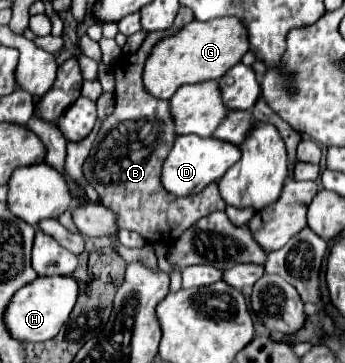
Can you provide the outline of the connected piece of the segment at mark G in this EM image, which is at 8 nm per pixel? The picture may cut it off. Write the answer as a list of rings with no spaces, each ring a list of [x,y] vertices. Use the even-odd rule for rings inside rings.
[[[235,17],[191,21],[177,35],[171,35],[151,49],[143,67],[143,87],[159,99],[171,99],[179,85],[221,79],[249,51],[249,39],[243,23]]]

